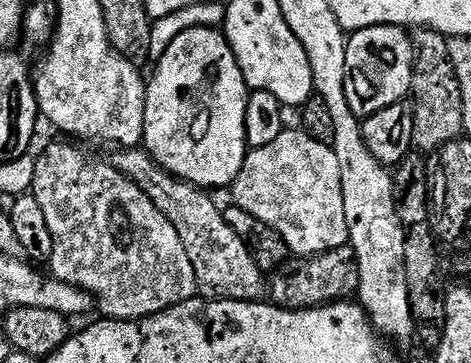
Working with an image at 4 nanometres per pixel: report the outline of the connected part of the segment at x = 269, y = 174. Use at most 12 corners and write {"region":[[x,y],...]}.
{"region":[[293,127],[250,150],[232,201],[294,254],[350,242],[345,163]]}

